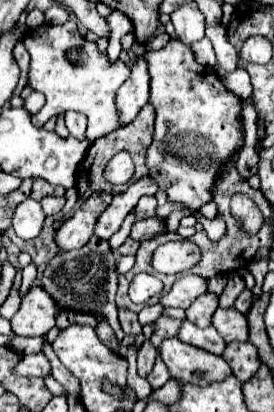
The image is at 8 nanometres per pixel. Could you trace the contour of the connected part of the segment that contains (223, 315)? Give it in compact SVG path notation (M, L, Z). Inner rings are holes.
M234 307L216 309L216 313L212 315L212 325L216 327L216 331L222 335L222 339L226 343L230 343L234 339L238 339L238 341L246 341L248 339L246 317L242 313L238 313Z

